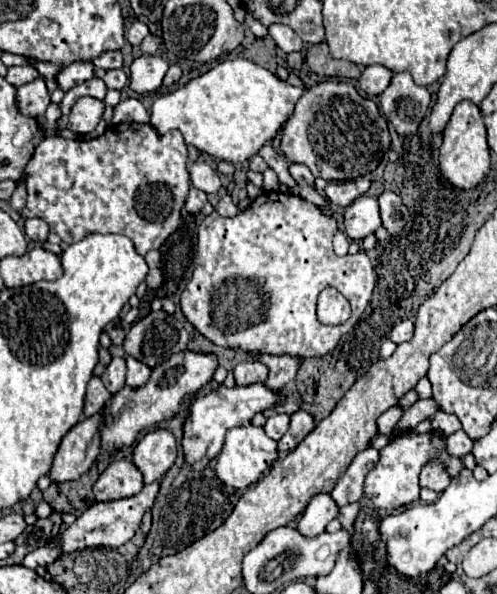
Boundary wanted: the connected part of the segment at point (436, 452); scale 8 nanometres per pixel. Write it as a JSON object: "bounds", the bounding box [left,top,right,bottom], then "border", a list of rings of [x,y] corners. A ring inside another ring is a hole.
{"bounds":[364,429,464,509],"border":[[[414,429],[398,431],[392,437],[392,441],[380,449],[380,459],[366,477],[364,493],[380,509],[396,509],[396,507],[410,505],[410,503],[418,501],[418,493],[420,493],[418,475],[426,463],[440,459],[452,479],[458,477],[458,473],[462,471],[462,467],[464,467],[462,459],[452,457],[450,453],[444,453],[444,451],[446,451],[446,439],[442,439],[436,431],[428,431],[428,433],[416,433]]]}

